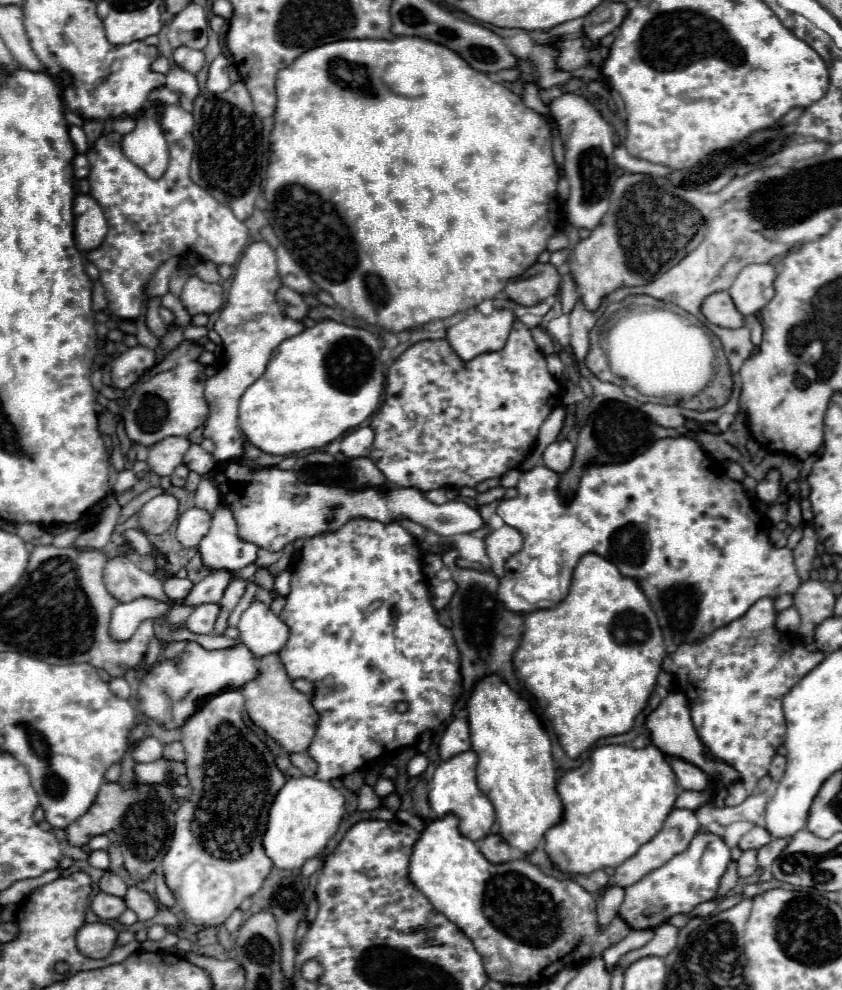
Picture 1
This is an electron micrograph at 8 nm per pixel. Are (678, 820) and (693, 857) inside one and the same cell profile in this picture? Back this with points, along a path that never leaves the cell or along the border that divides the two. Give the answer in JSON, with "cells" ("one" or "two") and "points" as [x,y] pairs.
{"cells":"two","points":[[625,889],[638,882],[638,880],[642,880],[652,870],[660,868],[662,864],[666,864],[674,856],[687,850],[689,845],[694,842]]}

